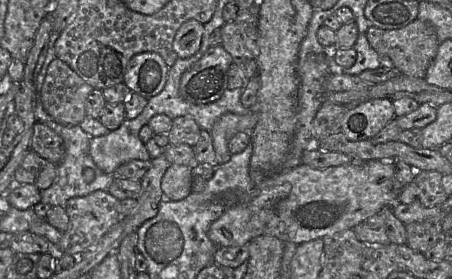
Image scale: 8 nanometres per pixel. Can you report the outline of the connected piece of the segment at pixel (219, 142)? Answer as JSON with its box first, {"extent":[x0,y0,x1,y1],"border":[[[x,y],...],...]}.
{"extent":[210,110,258,165],"border":[[[254,110],[245,115],[225,113],[219,118],[210,132],[219,165],[232,156],[228,148],[231,138],[240,132],[253,131],[257,122],[258,116]]]}

